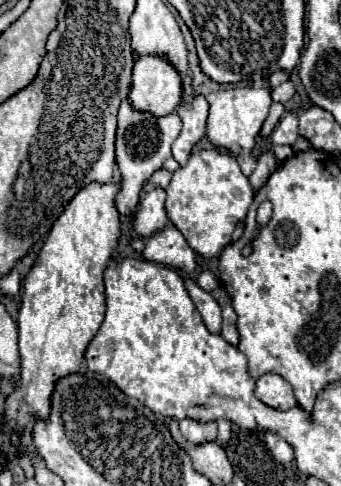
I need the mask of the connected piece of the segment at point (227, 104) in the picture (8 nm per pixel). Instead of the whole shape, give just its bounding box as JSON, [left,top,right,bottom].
[206,86,272,176]

